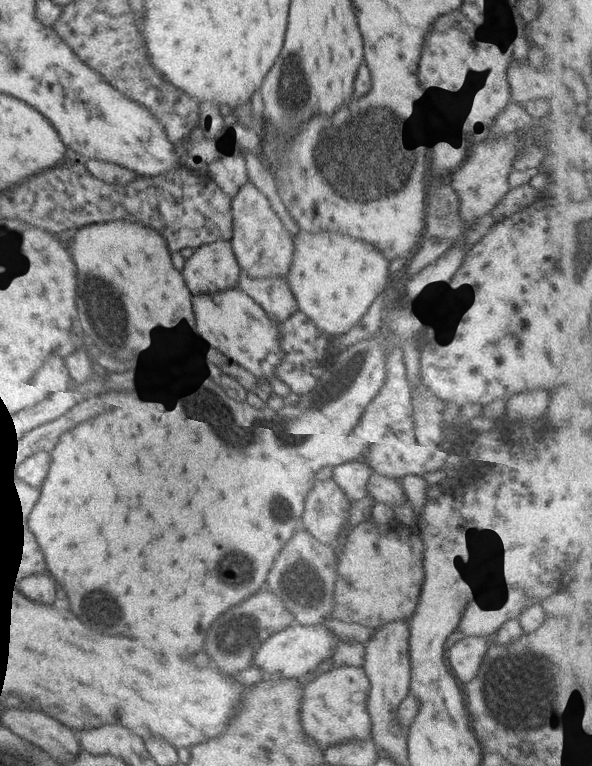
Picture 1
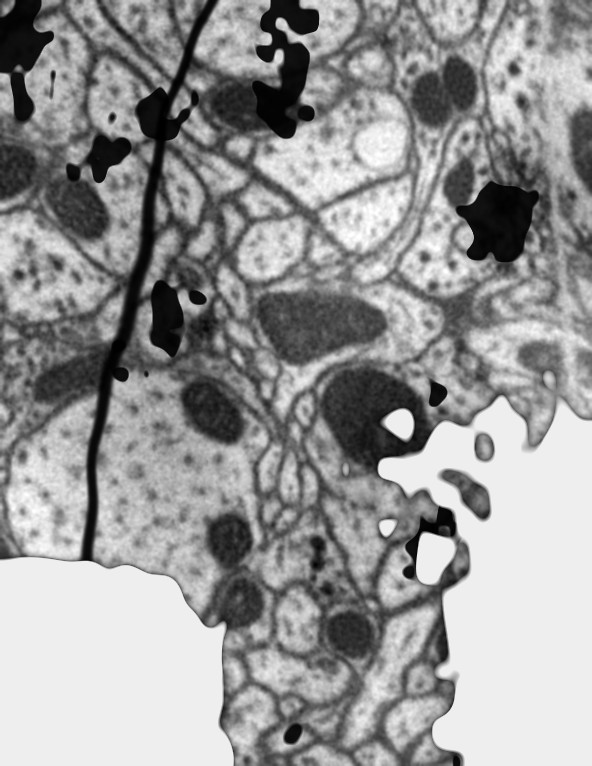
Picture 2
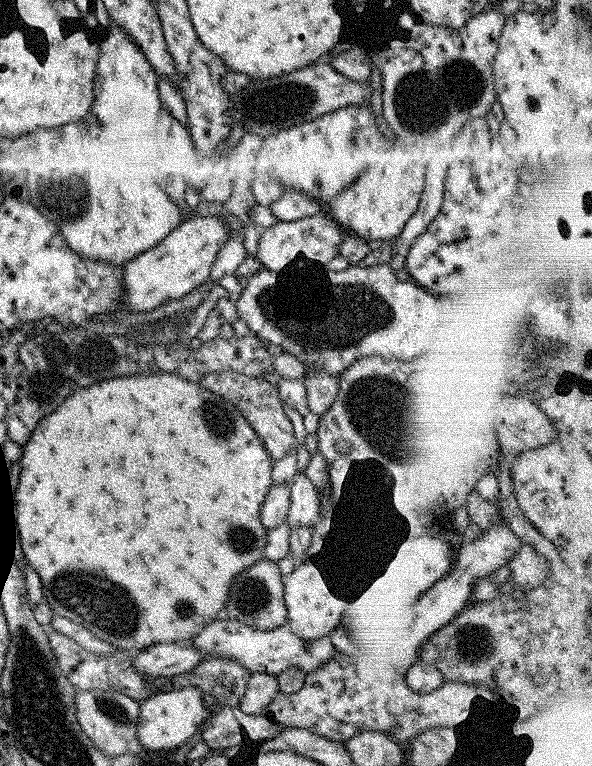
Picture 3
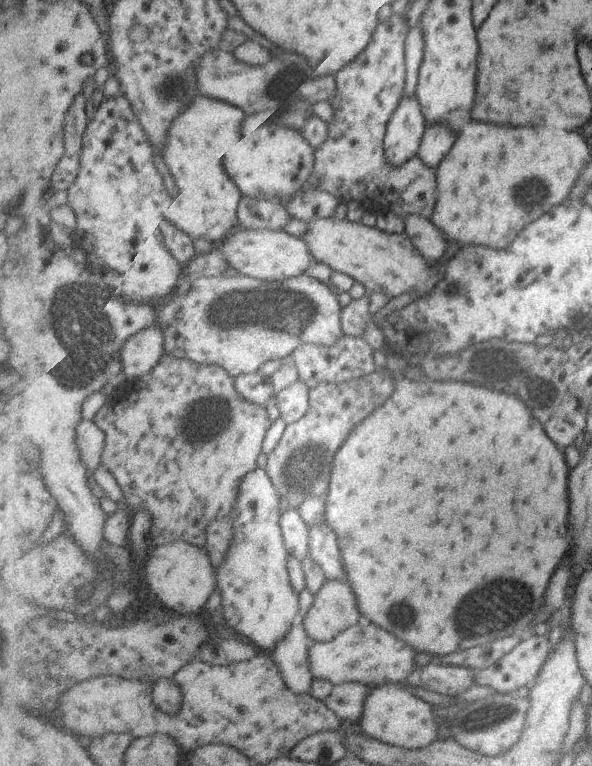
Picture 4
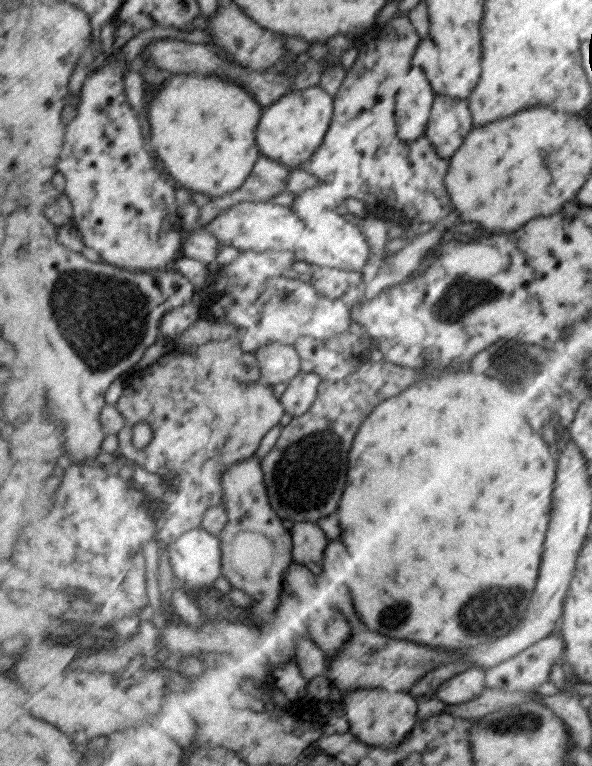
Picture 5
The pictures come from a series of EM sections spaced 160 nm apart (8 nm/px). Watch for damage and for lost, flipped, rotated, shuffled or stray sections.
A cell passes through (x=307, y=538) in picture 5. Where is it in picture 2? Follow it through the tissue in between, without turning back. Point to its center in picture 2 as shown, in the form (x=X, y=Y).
(x=288, y=485)

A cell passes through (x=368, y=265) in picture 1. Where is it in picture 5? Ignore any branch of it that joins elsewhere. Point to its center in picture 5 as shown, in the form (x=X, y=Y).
(x=203, y=127)

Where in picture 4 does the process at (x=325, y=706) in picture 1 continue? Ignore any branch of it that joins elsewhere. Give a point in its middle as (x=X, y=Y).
(x=257, y=600)

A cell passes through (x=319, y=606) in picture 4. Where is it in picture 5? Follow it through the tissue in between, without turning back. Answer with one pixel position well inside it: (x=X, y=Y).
(x=328, y=629)

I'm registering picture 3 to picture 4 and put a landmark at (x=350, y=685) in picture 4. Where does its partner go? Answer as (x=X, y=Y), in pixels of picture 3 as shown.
(x=238, y=675)

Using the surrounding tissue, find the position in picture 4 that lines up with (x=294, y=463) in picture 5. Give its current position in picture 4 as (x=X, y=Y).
(x=285, y=466)

